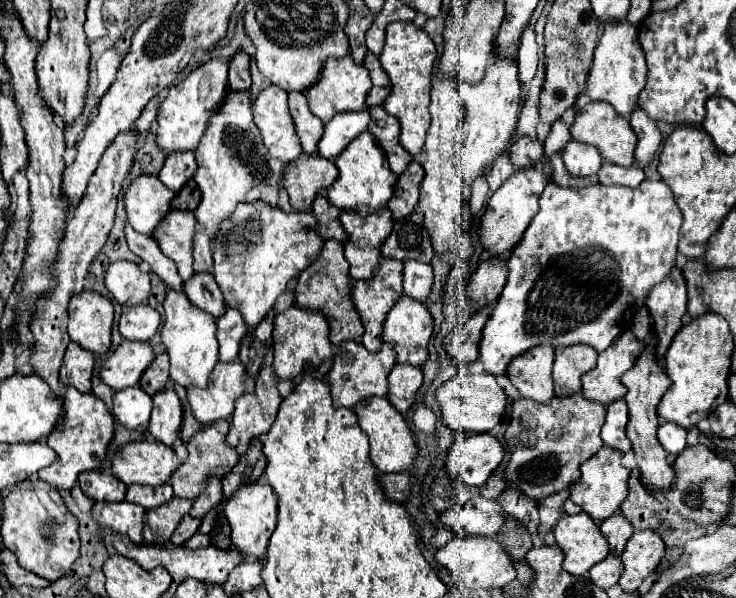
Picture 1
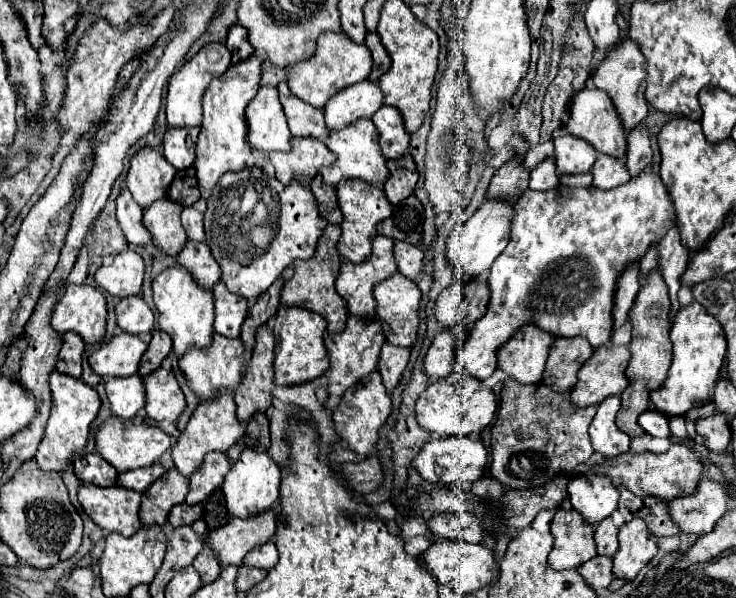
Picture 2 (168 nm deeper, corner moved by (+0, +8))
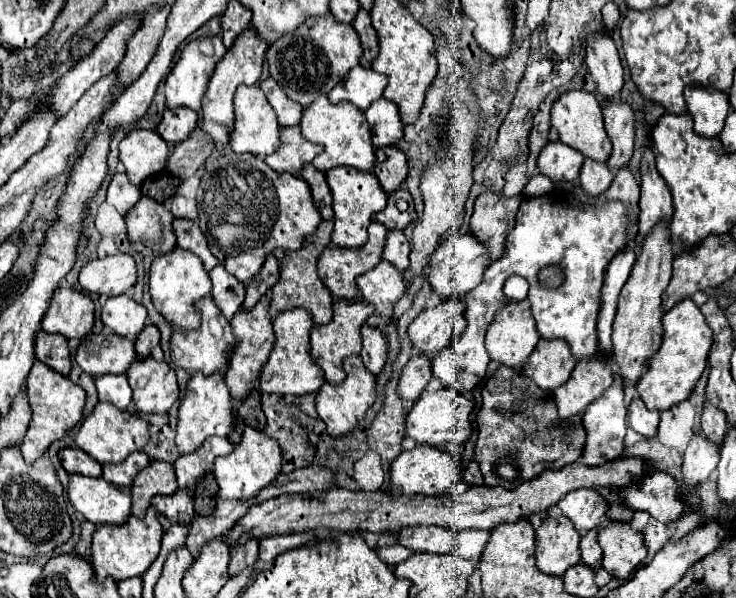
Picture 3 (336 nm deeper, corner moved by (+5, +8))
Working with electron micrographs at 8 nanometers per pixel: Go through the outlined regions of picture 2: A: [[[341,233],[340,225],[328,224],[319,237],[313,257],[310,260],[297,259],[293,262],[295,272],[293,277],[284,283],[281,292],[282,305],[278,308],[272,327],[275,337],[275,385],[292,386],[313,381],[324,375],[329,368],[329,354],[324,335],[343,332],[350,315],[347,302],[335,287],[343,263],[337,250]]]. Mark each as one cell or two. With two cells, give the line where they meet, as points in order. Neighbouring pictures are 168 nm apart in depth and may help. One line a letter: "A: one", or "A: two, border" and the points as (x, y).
A: two, border (282, 305), (297, 305), (313, 309), (326, 321), (326, 330), (328, 332)

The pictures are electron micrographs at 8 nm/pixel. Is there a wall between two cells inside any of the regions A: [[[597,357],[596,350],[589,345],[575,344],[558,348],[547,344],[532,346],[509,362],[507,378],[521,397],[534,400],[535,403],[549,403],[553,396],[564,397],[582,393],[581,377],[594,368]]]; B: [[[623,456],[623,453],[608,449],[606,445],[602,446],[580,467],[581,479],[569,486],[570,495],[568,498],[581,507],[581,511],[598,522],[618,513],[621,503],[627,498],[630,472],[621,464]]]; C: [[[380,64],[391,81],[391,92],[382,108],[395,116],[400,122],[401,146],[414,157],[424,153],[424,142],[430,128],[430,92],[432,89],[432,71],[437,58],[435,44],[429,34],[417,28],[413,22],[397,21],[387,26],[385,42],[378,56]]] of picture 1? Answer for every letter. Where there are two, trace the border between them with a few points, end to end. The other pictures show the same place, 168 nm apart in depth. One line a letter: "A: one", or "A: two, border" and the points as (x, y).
A: two, border (554, 348), (551, 381), (555, 395)
B: one
C: one

